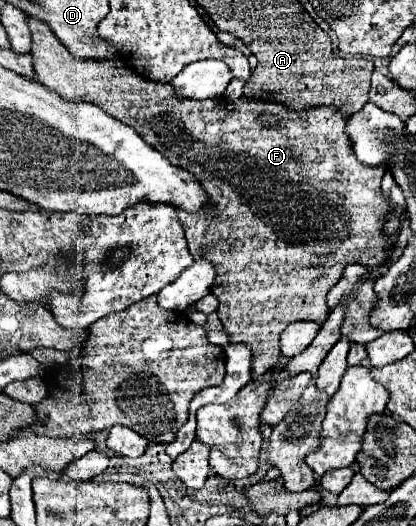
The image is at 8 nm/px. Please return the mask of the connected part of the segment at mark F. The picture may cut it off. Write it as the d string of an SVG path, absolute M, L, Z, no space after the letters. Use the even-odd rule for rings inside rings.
M30 18L30 32L32 32L32 58L34 58L34 70L36 70L36 78L40 84L44 84L48 90L56 92L60 98L66 98L70 102L92 102L96 106L100 106L106 114L110 114L112 118L120 120L122 124L130 124L134 126L134 130L150 144L154 146L160 154L164 154L174 166L180 166L188 172L192 172L196 176L196 180L200 182L200 186L204 188L204 192L208 194L208 210L202 212L186 212L182 208L176 208L176 214L184 226L186 232L186 240L188 240L188 248L190 254L194 256L194 260L208 260L214 264L216 270L216 278L212 284L212 294L218 298L218 318L224 326L224 330L230 336L230 342L246 342L252 346L252 374L254 378L262 376L264 372L268 372L280 356L280 334L284 332L284 328L292 322L298 320L314 320L318 324L322 324L328 316L328 306L326 306L326 292L332 288L332 284L336 284L336 280L340 280L342 270L346 264L358 262L362 266L368 268L378 268L380 264L384 264L390 258L390 248L394 246L394 242L384 240L382 236L382 224L384 224L384 216L388 214L388 202L380 192L380 180L386 172L384 166L366 166L362 162L356 160L352 148L350 148L350 140L348 134L344 134L344 124L346 124L346 116L342 116L340 112L336 112L334 108L328 106L320 106L320 108L306 108L302 112L294 112L288 110L282 104L270 104L270 102L260 102L260 100L250 100L250 98L238 98L238 100L228 100L228 98L216 98L216 100L182 100L176 98L172 92L170 84L162 84L162 82L154 82L154 80L146 80L142 76L138 76L134 70L130 68L120 68L114 66L118 64L116 60L94 60L94 58L76 58L72 56L72 52L68 52L68 48L54 36L54 32L48 28L48 24L44 24L42 20ZM258 112L274 112L276 116L280 116L280 126L276 128L266 128L256 120Z

